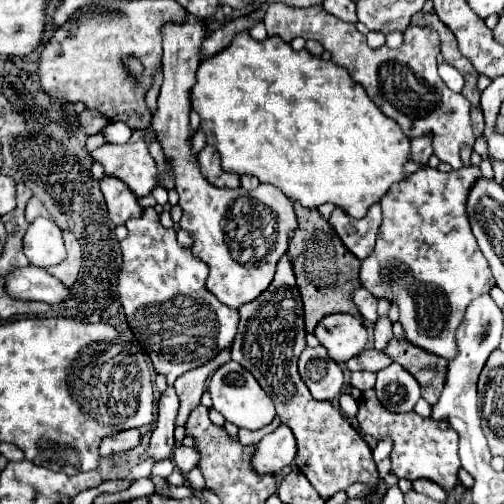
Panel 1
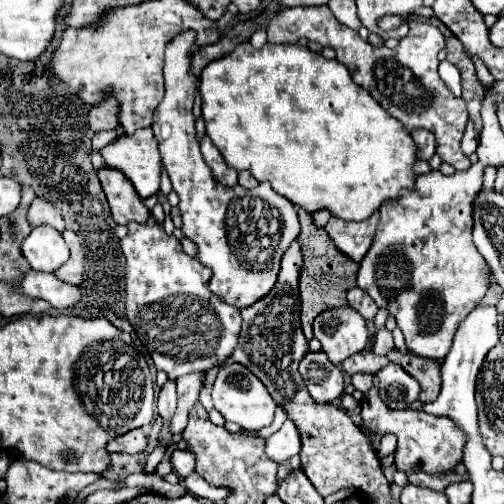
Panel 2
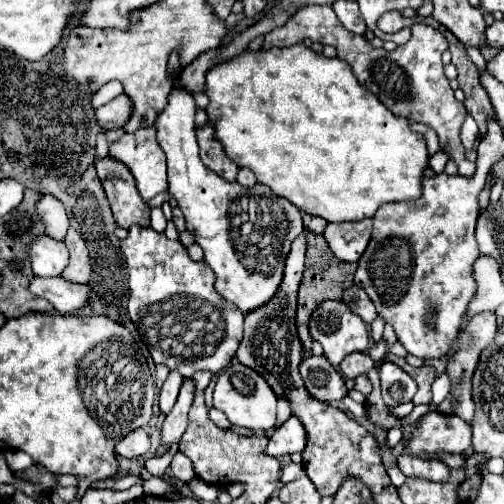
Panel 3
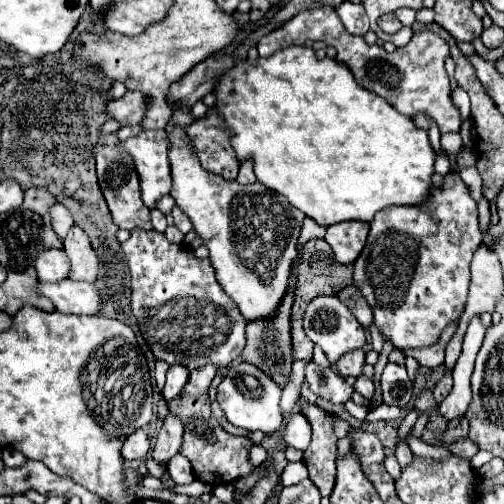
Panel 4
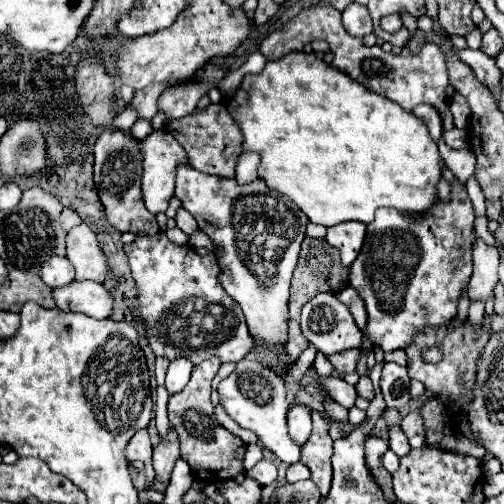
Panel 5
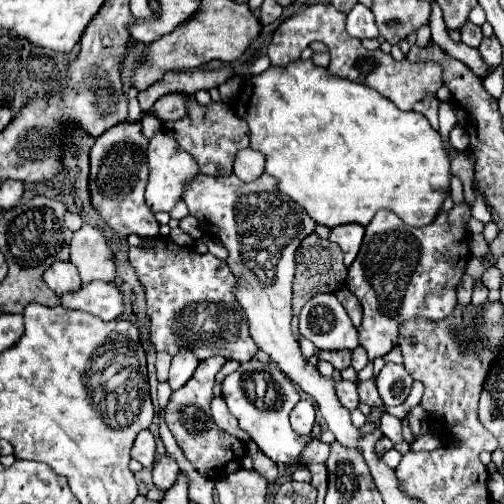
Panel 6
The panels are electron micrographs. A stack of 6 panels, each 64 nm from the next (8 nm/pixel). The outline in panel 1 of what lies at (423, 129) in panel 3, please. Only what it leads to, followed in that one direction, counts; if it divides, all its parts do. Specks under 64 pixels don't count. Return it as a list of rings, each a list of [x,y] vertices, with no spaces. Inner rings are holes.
[[[428,136],[412,140],[412,148],[410,148],[408,160],[416,162],[416,164],[428,164],[430,156],[432,156],[432,142],[428,140]]]

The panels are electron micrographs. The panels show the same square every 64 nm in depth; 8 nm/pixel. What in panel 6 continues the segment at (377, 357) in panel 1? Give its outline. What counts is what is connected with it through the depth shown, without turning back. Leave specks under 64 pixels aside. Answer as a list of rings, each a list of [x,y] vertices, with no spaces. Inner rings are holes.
[[[336,350],[336,352],[318,352],[318,358],[328,360],[336,370],[346,370],[352,364],[352,350]]]

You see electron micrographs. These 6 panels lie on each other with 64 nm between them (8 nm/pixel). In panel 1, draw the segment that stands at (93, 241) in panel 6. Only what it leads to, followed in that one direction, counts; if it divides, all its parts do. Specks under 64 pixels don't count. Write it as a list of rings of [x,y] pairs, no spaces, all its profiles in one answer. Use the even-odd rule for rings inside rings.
[[[64,232],[64,244],[66,244],[66,250],[68,250],[68,258],[64,262],[56,264],[56,266],[46,268],[46,272],[52,274],[64,286],[70,288],[76,282],[78,272],[80,272],[80,266],[82,266],[82,250],[80,250],[78,240],[70,232]]]

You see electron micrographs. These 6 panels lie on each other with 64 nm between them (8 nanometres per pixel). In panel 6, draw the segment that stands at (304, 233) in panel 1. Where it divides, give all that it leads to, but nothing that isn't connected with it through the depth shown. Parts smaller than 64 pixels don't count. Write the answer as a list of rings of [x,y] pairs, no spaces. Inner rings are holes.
[[[310,234],[302,240],[298,254],[296,254],[296,276],[294,276],[294,294],[292,294],[292,334],[296,340],[300,340],[300,332],[298,332],[298,314],[302,310],[302,306],[314,298],[316,294],[322,292],[336,292],[338,288],[342,288],[346,284],[346,266],[342,262],[342,252],[338,244],[332,244],[330,240],[322,240],[316,234]]]

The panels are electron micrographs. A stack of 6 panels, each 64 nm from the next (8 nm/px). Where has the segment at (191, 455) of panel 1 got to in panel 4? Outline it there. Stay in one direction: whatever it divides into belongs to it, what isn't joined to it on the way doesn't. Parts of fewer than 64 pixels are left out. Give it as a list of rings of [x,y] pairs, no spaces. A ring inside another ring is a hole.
[[[176,454],[170,462],[168,462],[168,474],[176,484],[190,484],[194,482],[194,472],[192,466],[188,462],[188,458],[184,458],[182,454]]]

